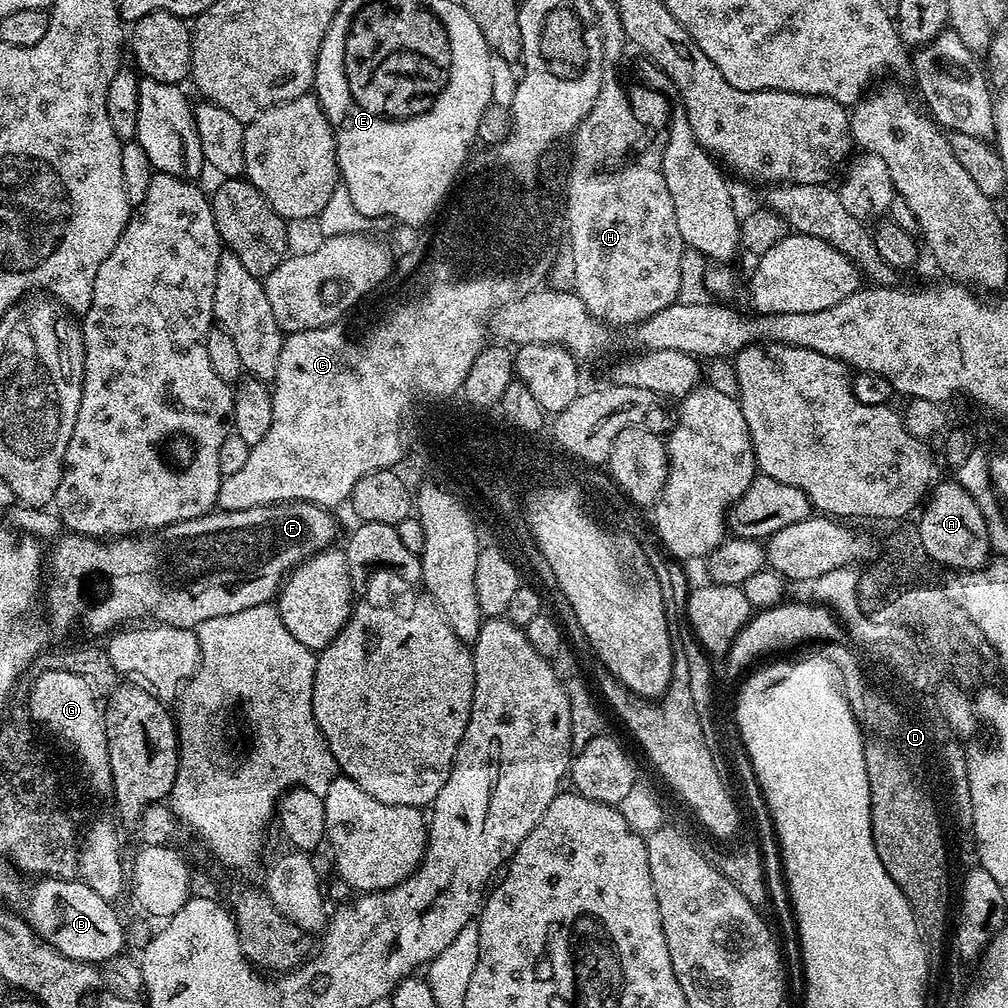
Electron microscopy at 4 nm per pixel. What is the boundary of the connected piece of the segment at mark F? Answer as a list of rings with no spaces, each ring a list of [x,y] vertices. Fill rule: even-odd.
[[[295,500],[294,502],[286,502],[285,504],[267,504],[266,506],[258,506],[257,508],[251,508],[250,510],[238,510],[237,512],[226,512],[223,510],[213,510],[208,513],[207,516],[199,516],[198,518],[190,518],[186,522],[178,522],[177,524],[171,524],[170,526],[166,526],[165,528],[161,528],[159,532],[150,532],[147,534],[137,534],[134,536],[118,536],[115,538],[97,538],[95,536],[78,536],[75,534],[64,534],[59,537],[51,545],[52,548],[52,557],[47,557],[46,564],[48,564],[52,569],[47,569],[46,572],[46,591],[42,596],[42,604],[48,607],[48,620],[46,616],[46,624],[49,629],[53,633],[56,632],[72,632],[75,628],[81,628],[84,632],[93,632],[94,635],[103,637],[105,634],[111,633],[113,630],[119,629],[121,626],[127,625],[129,622],[151,622],[153,625],[168,625],[170,627],[180,627],[180,628],[191,628],[193,630],[196,629],[199,624],[202,622],[206,622],[206,618],[222,618],[226,614],[238,614],[238,610],[250,610],[250,606],[262,606],[263,604],[275,601],[277,599],[278,593],[284,583],[288,578],[289,572],[292,569],[297,568],[299,564],[302,563],[303,560],[310,559],[313,554],[316,552],[323,552],[324,549],[333,547],[334,541],[332,540],[336,536],[336,520],[331,511],[327,508],[323,508],[322,506],[318,506],[317,504],[311,504],[310,502],[302,502],[301,500]],[[164,552],[176,552],[176,572],[180,572],[180,588],[168,588],[168,576],[164,576],[164,572],[166,570],[166,562],[164,560]]]

